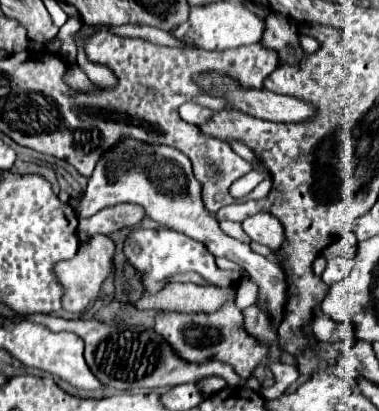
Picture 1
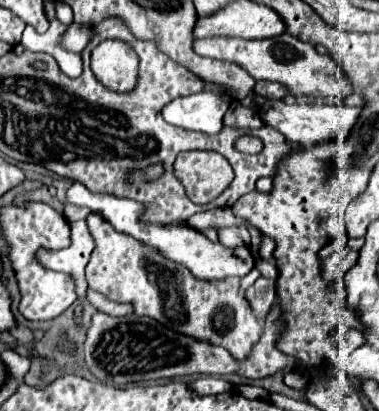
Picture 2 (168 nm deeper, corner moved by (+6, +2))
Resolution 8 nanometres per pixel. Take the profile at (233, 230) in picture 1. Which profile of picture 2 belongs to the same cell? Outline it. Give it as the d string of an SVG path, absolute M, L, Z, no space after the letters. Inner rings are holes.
M221 228L219 230L219 242L223 246L229 246L229 248L249 246L251 236L249 236L247 228Z

